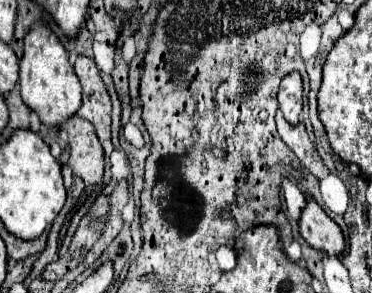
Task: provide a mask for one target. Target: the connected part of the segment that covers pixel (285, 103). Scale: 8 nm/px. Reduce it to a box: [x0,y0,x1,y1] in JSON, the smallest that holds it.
[278,71,302,125]

